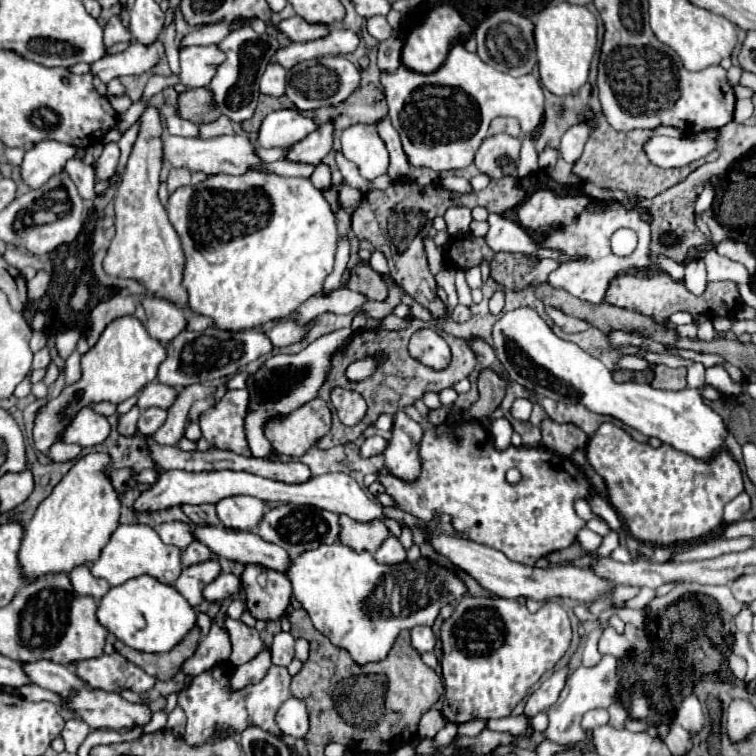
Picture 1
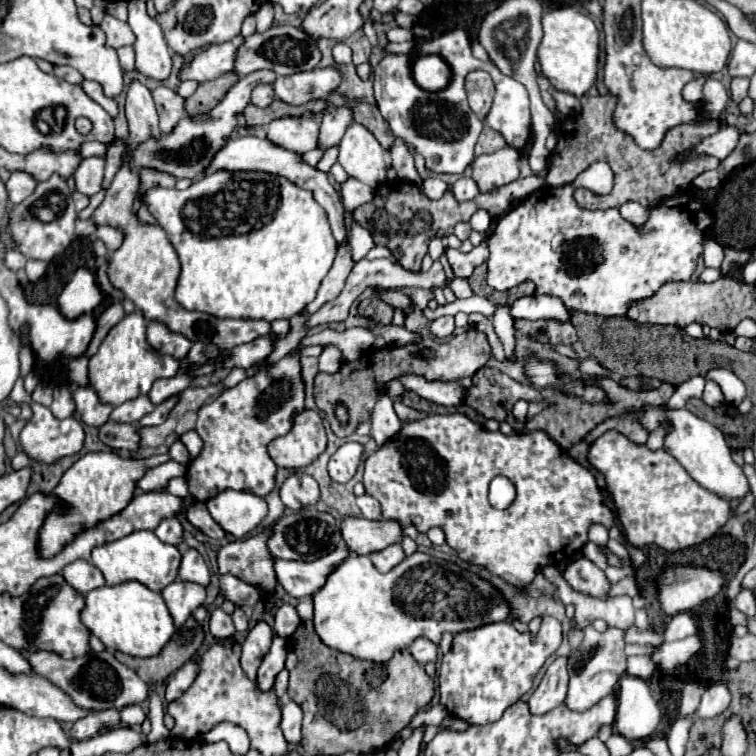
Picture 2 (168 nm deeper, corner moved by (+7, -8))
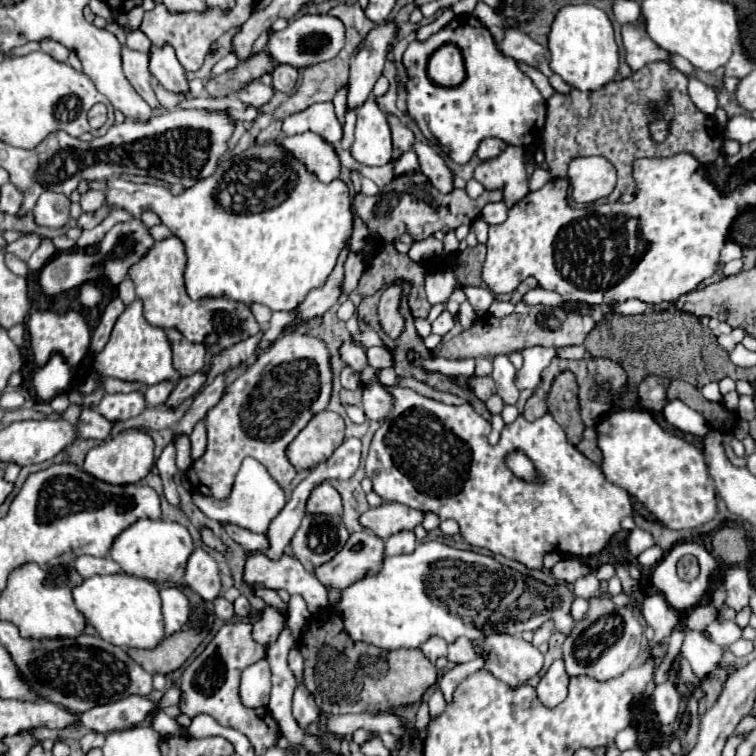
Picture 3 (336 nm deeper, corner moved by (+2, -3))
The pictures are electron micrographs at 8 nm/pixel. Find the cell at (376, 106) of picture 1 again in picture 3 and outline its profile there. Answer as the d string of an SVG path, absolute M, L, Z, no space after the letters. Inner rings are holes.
M389 115L389 125L393 133L393 159L399 159L415 143L415 137L407 125L403 125L395 115Z

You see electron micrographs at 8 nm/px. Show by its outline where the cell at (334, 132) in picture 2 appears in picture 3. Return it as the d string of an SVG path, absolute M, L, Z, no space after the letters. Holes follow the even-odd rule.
M387 21L377 25L367 33L361 45L351 55L351 77L349 77L349 107L357 109L365 103L369 93L373 91L375 81L383 73L387 51L393 47L393 39L397 37L397 25Z

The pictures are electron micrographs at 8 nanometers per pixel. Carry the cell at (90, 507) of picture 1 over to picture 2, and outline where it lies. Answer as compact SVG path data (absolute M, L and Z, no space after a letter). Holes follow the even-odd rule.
M88 452L78 462L74 462L58 482L58 486L52 490L52 496L56 496L62 504L50 510L44 518L44 524L38 532L38 552L40 558L52 558L58 552L62 552L80 532L94 528L96 524L112 518L122 508L128 506L134 494L136 480L144 474L148 466L158 466L170 460L170 454L152 456L148 460L130 460L122 458L114 452Z

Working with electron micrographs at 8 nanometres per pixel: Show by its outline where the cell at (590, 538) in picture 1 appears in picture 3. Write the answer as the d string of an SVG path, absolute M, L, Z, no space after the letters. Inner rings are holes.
M633 529L633 531L629 533L629 537L627 537L627 547L629 547L629 553L631 553L633 557L637 557L637 555L643 553L645 549L649 549L653 543L655 543L653 535L651 535L649 531L645 531L645 529Z

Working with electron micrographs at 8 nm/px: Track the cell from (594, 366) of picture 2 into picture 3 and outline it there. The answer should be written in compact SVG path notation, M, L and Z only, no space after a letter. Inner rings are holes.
M571 345L571 347L559 347L557 355L561 359L581 359L583 357L583 345Z

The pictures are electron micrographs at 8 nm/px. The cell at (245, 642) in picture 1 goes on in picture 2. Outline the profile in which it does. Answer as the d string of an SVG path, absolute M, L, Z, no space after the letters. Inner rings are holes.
M216 608L210 616L210 632L216 640L232 640L236 634L236 628L232 624L232 618L222 610Z

